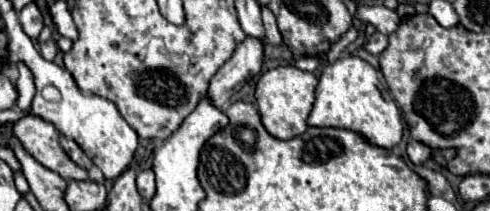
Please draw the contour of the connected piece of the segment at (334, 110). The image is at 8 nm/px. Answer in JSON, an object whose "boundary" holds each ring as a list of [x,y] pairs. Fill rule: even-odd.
{"boundary":[[[346,56],[322,70],[316,86],[316,102],[308,116],[308,126],[334,126],[362,134],[368,142],[380,148],[394,148],[402,138],[402,118],[396,102],[384,96],[380,74],[358,56]]]}

